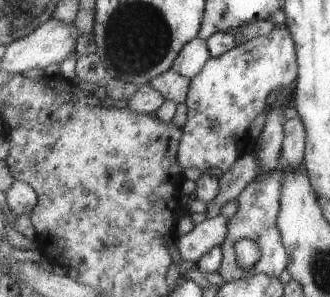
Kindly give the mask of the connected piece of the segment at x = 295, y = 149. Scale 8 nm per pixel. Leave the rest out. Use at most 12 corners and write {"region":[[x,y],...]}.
{"region":[[296,115],[285,124],[281,167],[304,164],[307,131]]}

